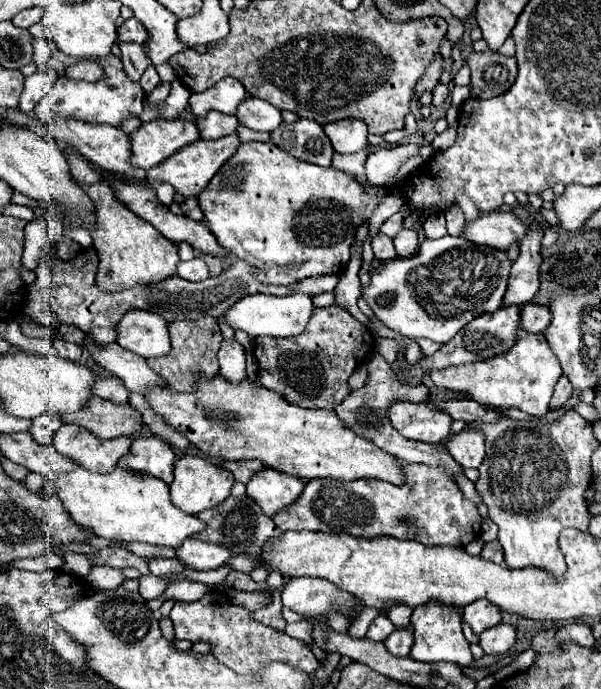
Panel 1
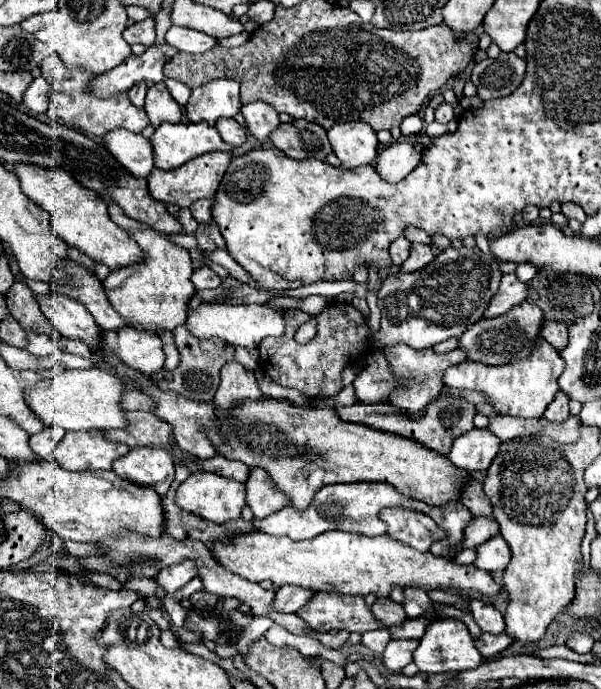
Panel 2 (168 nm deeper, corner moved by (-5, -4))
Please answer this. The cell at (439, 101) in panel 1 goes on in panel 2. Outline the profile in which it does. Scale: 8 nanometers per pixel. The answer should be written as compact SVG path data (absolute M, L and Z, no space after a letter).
M441 103L437 109L435 109L435 119L439 123L451 123L453 121L453 107L449 103Z

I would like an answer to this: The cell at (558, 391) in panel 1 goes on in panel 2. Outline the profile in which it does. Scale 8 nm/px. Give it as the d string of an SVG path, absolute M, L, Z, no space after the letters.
M559 391L559 393L555 395L555 399L551 401L551 405L547 407L547 411L545 411L543 417L549 419L549 421L555 421L555 423L565 421L565 419L569 417L569 399L565 397L565 393Z

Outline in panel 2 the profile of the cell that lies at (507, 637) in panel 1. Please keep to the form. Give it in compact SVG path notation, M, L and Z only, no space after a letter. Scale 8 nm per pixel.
M483 633L481 639L475 643L479 653L485 657L485 659L491 659L491 657L497 657L503 649L507 649L509 645L513 643L513 637L509 637L507 633L501 633L501 635L489 635L489 633Z

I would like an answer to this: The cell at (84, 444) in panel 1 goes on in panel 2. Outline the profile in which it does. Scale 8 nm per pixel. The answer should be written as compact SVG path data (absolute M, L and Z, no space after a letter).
M67 431L55 449L55 459L63 469L89 471L111 469L113 461L129 451L123 443L103 439L101 431Z

